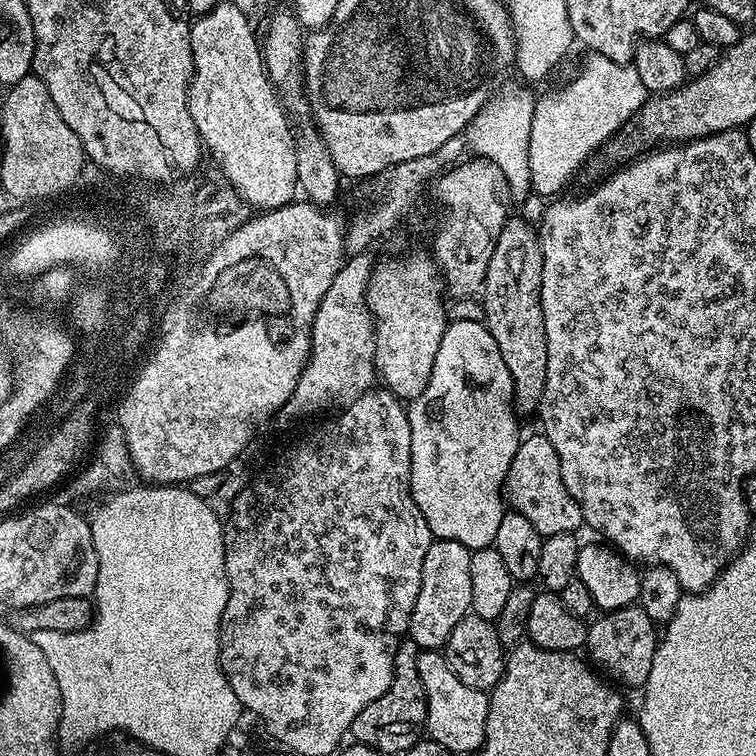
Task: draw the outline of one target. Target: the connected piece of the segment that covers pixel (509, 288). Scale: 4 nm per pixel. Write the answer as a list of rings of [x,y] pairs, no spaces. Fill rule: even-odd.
[[[509,218],[494,242],[494,254],[490,254],[490,266],[486,266],[486,278],[482,289],[484,296],[484,316],[482,322],[490,330],[498,350],[502,350],[502,362],[510,370],[512,379],[512,403],[521,417],[528,416],[539,409],[542,394],[546,390],[546,326],[542,318],[540,287],[542,286],[542,254],[537,229],[524,220]]]

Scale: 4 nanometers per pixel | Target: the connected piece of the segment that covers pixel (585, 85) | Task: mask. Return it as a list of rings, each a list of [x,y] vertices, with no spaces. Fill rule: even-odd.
[[[595,54],[588,58],[580,73],[561,92],[540,96],[535,101],[529,146],[531,191],[535,195],[552,198],[563,193],[560,191],[587,162],[588,155],[603,149],[650,98],[646,86],[642,86],[642,78],[638,78],[638,70],[631,63],[619,64]]]

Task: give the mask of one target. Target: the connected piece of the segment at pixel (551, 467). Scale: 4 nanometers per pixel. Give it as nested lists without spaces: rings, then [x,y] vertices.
[[[525,435],[504,479],[503,493],[507,507],[511,511],[522,514],[522,518],[528,519],[534,525],[534,530],[538,530],[541,538],[567,532],[575,533],[576,527],[584,524],[578,502],[574,502],[570,490],[566,490],[566,482],[562,482],[560,462],[558,450],[550,446],[550,442],[544,435]]]

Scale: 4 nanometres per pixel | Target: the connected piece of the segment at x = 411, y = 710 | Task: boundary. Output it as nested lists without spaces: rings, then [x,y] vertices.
[[[401,639],[394,656],[394,674],[390,682],[390,690],[382,694],[358,718],[354,718],[351,739],[358,744],[365,744],[381,754],[396,752],[403,754],[410,750],[425,735],[428,723],[428,707],[426,706],[426,690],[422,686],[422,678],[418,674],[416,661],[418,649],[413,640]]]

